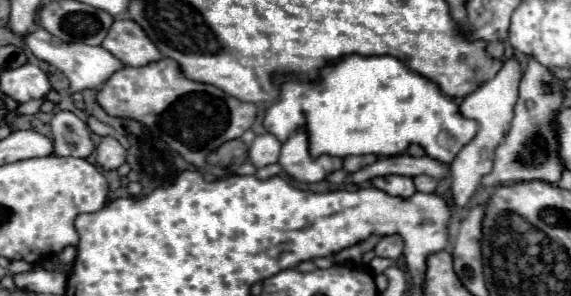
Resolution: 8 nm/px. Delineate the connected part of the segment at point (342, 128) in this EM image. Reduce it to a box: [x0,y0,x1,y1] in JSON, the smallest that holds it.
[264,56,476,162]

